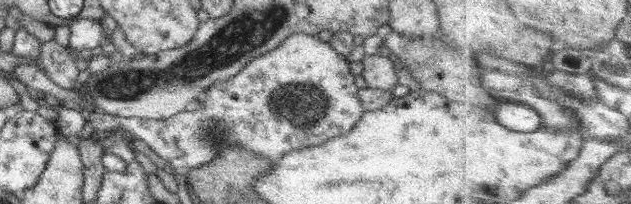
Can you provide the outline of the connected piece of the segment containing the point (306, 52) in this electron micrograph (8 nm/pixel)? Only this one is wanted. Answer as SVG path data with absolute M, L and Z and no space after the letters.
M295 33L286 37L275 50L253 59L235 77L213 83L203 93L198 106L189 107L167 119L126 118L100 112L89 114L88 118L98 135L124 131L135 135L165 163L169 163L178 184L187 183L193 169L211 163L219 150L232 149L235 143L241 143L247 151L261 155L265 161L275 161L291 150L318 146L349 132L364 112L349 64L347 58L335 52L318 36Z

